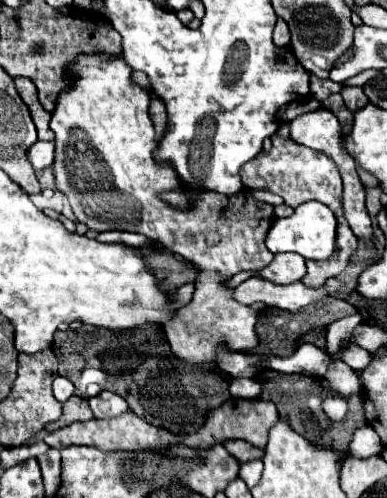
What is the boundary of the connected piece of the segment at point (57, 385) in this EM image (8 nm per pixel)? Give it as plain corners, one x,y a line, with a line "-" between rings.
57,376
57,378
53,380
53,396
55,396
59,402
69,400
69,398
73,396
73,384
71,384
71,380
67,380
67,378
63,378
63,376

